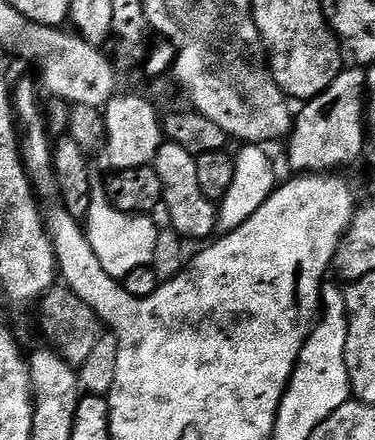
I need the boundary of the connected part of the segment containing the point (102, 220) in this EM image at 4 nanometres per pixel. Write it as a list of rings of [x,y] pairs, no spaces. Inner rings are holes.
[[[96,175],[91,176],[90,181],[90,207],[84,220],[85,237],[103,269],[122,281],[134,269],[153,264],[160,227],[151,216],[118,211],[109,201],[105,182]]]

